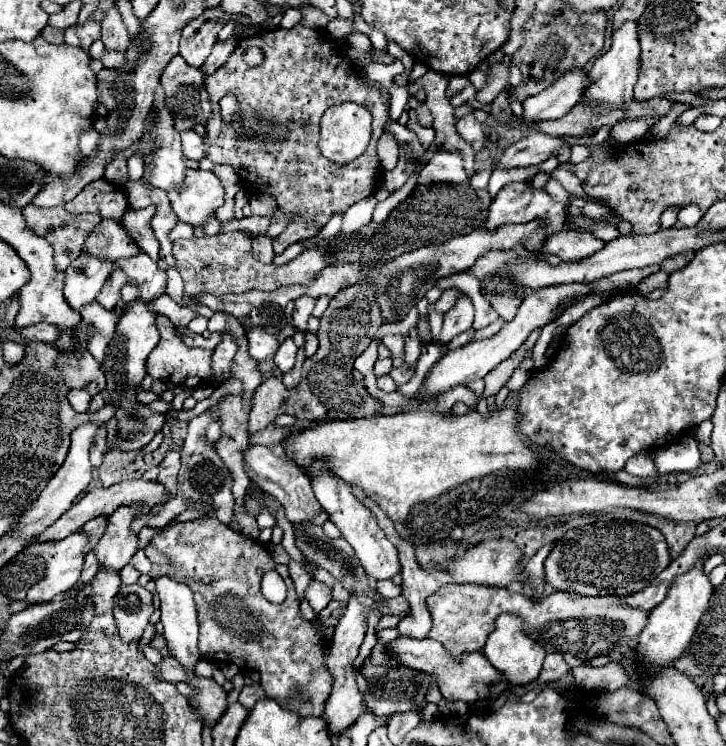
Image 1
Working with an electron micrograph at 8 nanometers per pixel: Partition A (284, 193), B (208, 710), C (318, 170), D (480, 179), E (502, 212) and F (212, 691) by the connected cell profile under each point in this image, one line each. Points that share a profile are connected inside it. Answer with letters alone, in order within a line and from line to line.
A C
B F
D
E

